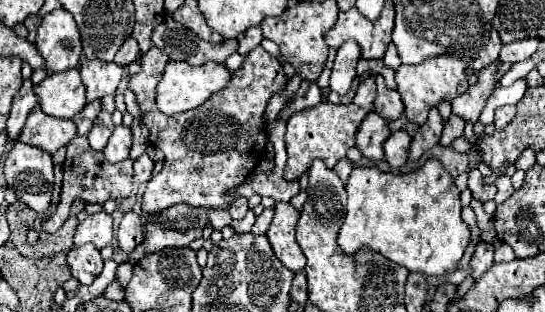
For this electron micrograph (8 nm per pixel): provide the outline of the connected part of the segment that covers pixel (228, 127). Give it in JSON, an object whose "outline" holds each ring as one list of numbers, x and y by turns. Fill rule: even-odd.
{"outline":[[259,45,233,73,231,83,219,91,219,95,207,99,207,103,201,107,203,119,193,119,199,111,191,111,187,115,163,115,155,97,157,83,163,77,165,65,169,61,169,55,157,47,151,47,139,57,141,71,129,81,129,89,135,93,141,107,141,121,149,129,149,141,165,153,163,171,149,179,143,193,143,225,151,211,161,211,175,203,227,209,231,201,225,199,225,191,241,185,257,161,265,155,265,103,287,83,279,59,269,55]]}

